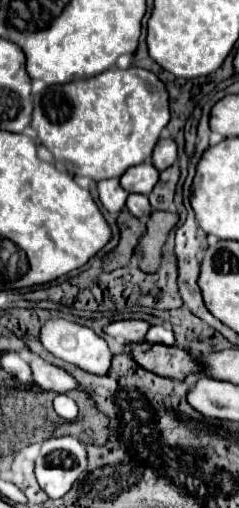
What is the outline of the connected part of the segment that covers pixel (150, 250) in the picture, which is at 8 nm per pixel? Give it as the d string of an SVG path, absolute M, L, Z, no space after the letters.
M153 211L151 213L151 217L147 221L147 229L137 243L141 271L155 273L159 269L161 247L167 241L167 235L177 221L179 221L177 213L167 213L167 211Z

